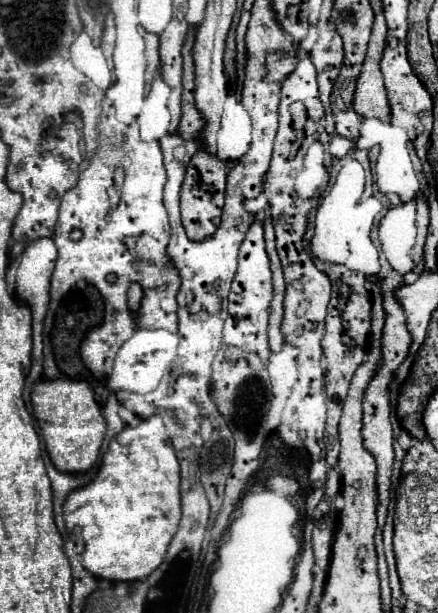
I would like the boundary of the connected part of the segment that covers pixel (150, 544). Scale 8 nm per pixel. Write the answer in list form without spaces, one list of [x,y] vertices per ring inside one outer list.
[[[150,416],[138,426],[126,426],[110,440],[96,476],[84,488],[72,490],[64,502],[64,522],[72,538],[84,540],[82,566],[110,582],[148,578],[164,560],[168,544],[180,524],[180,464],[160,416]]]

